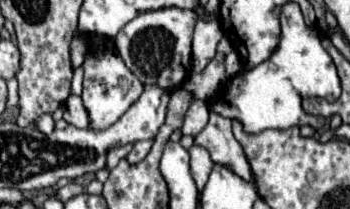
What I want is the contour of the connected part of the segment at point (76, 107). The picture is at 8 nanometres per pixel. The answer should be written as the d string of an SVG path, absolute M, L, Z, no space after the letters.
M71 95L71 97L67 99L67 103L65 103L65 115L63 115L63 119L65 119L67 123L73 123L75 127L89 127L89 115L87 115L87 111L85 111L83 103L81 103L81 97L75 97L75 95Z

